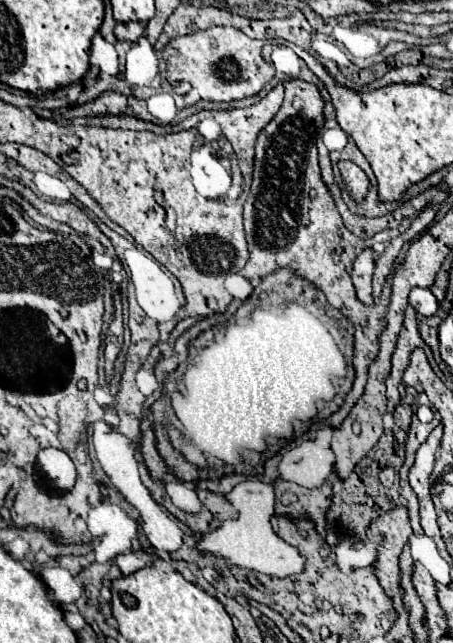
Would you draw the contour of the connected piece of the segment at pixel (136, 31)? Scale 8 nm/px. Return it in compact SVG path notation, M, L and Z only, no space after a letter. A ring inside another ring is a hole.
M130 21L128 23L117 22L114 35L119 41L130 41L135 42L140 37L144 36L145 28L140 22Z

